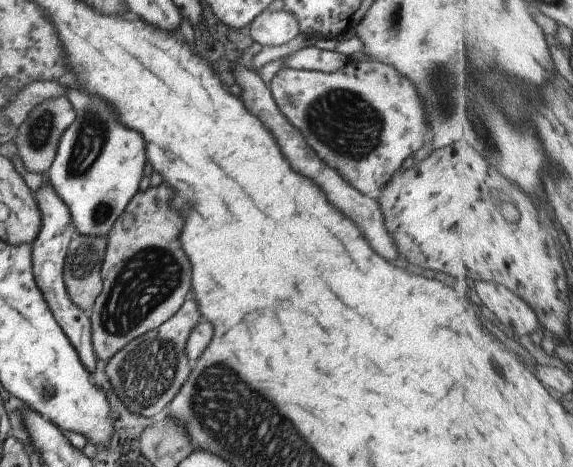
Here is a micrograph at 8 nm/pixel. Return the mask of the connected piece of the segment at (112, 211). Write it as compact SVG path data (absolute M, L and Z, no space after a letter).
M72 87L68 91L78 121L62 135L56 158L48 171L49 183L59 199L68 207L76 232L84 236L109 238L109 234L125 213L128 203L138 195L144 177L144 141L142 135L116 123L110 107L94 95L86 95Z

